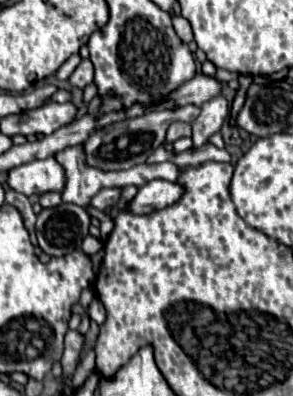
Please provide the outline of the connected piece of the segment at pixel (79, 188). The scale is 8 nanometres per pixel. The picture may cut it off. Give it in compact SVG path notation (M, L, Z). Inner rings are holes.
M74 146L74 148L64 148L62 152L58 152L58 156L54 156L66 170L66 188L62 192L62 200L64 202L72 202L78 206L86 206L90 202L90 198L102 190L102 188L122 188L122 186L142 186L154 178L162 178L168 182L176 182L178 178L178 166L174 162L162 162L162 164L136 164L134 168L128 170L118 170L118 172L102 172L100 168L90 168L86 164L86 158L82 156L82 146Z

